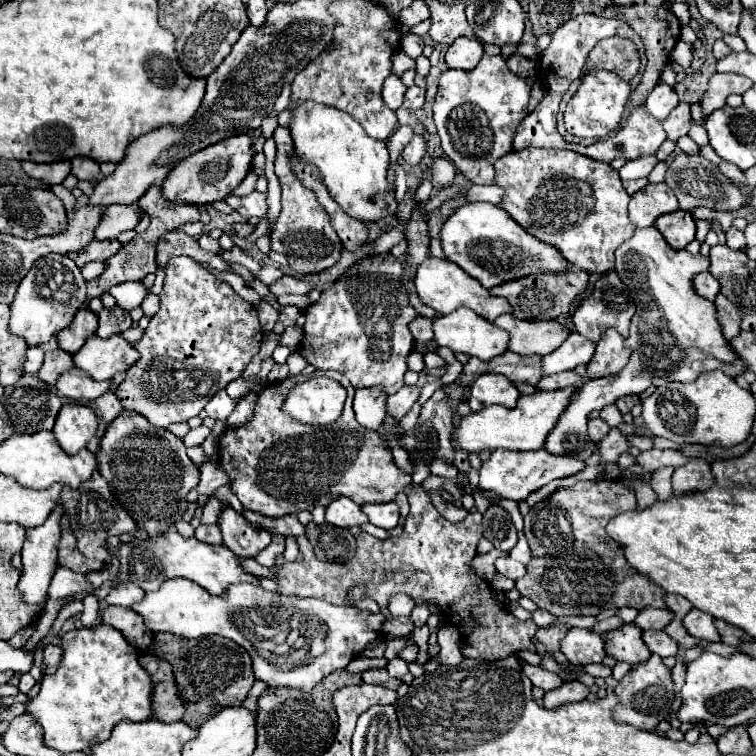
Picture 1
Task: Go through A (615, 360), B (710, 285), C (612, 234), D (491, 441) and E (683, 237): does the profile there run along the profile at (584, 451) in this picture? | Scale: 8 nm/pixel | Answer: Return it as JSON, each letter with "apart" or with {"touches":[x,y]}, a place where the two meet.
{"A":{"touches":[623,367]},"B":{"touches":[695,291]},"C":{"touches":[619,246]},"D":{"touches":[558,417]},"E":{"touches":[666,240]}}

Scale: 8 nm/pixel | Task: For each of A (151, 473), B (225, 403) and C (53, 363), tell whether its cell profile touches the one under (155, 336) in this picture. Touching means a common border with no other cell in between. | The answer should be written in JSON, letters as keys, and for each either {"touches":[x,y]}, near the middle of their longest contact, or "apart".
{"A":{"touches":[145,418]},"B":{"touches":[212,396]},"C":"apart"}

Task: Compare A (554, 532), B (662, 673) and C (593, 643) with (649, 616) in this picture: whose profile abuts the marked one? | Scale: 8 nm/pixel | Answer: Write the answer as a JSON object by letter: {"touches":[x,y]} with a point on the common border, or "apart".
{"A":{"touches":[654,607]},"B":"apart","C":"apart"}

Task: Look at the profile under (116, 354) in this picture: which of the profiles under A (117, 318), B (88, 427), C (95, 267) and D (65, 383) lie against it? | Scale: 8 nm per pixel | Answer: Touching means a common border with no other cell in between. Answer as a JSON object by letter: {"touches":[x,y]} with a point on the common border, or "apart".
{"A":{"touches":[107,337]},"B":"apart","C":"apart","D":{"touches":[88,375]}}

